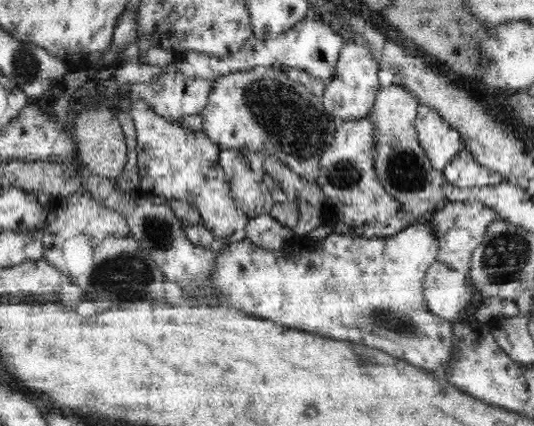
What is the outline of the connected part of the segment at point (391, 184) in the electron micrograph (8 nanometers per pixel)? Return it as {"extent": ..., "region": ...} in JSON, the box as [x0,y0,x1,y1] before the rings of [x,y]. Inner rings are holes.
{"extent":[368,83,446,221],"region":[[[395,83],[388,88],[380,87],[368,116],[375,126],[375,172],[379,181],[405,212],[417,221],[445,202],[446,183],[444,172],[433,167],[421,147],[415,127],[419,104],[415,95]]]}

